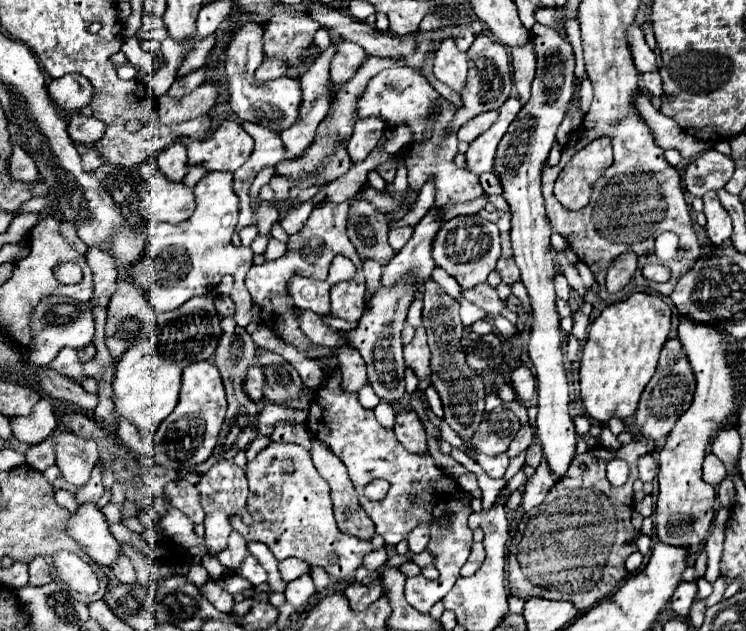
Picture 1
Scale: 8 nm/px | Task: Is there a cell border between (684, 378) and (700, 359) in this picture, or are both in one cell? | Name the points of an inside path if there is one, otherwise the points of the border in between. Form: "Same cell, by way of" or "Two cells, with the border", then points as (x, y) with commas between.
Two cells, with the border (671, 431), (676, 422), (682, 417), (682, 414), (688, 410), (696, 391), (696, 377), (692, 370), (692, 365), (685, 355), (680, 339), (677, 338)

